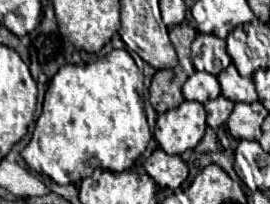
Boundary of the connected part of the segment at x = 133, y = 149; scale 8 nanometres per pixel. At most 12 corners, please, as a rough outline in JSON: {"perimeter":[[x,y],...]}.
{"perimeter":[[124,49],[64,65],[22,149],[58,185],[144,153],[140,71]]}

